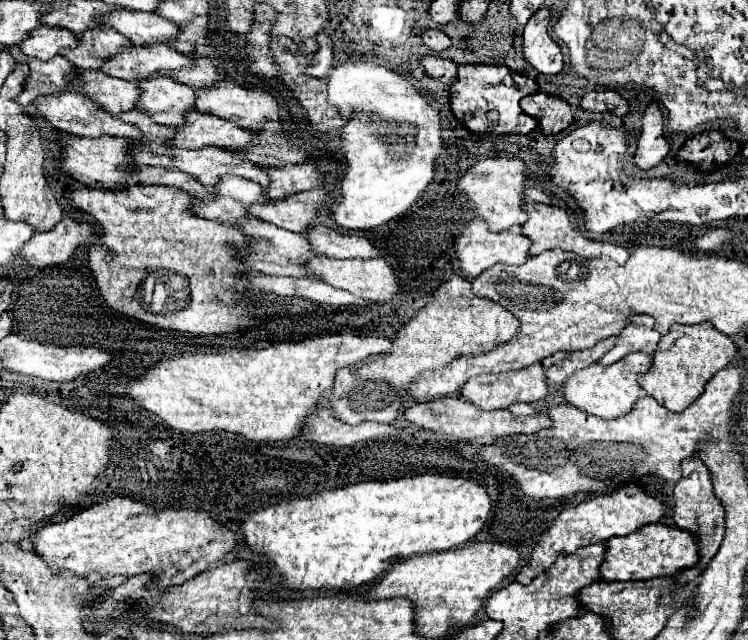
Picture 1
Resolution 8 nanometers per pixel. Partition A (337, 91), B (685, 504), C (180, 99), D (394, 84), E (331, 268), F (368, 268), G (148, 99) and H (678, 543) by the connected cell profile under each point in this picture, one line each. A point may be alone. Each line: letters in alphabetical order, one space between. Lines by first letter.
A D
B
C G
E F
H

